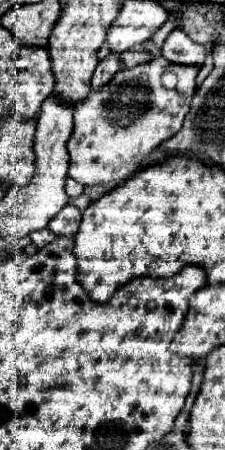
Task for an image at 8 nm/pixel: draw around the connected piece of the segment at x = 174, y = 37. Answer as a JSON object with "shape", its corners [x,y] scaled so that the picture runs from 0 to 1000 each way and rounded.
{"shape":[[[769,64],[716,104],[716,122],[760,140],[902,144],[920,109],[867,96],[813,64]]]}

